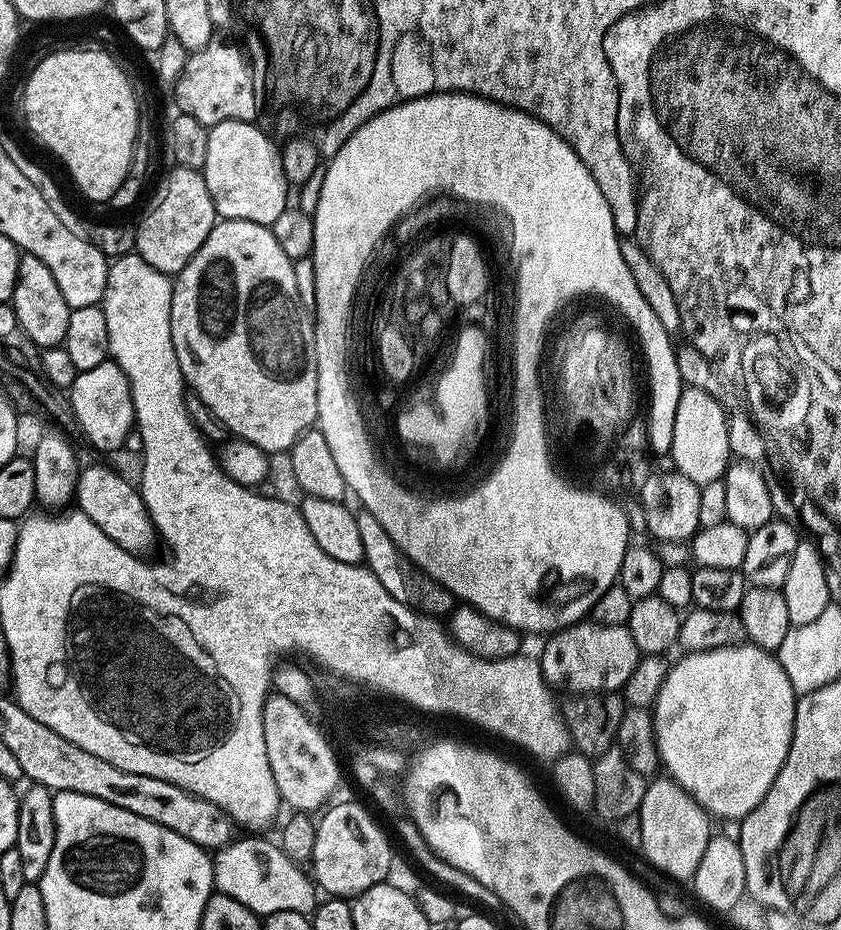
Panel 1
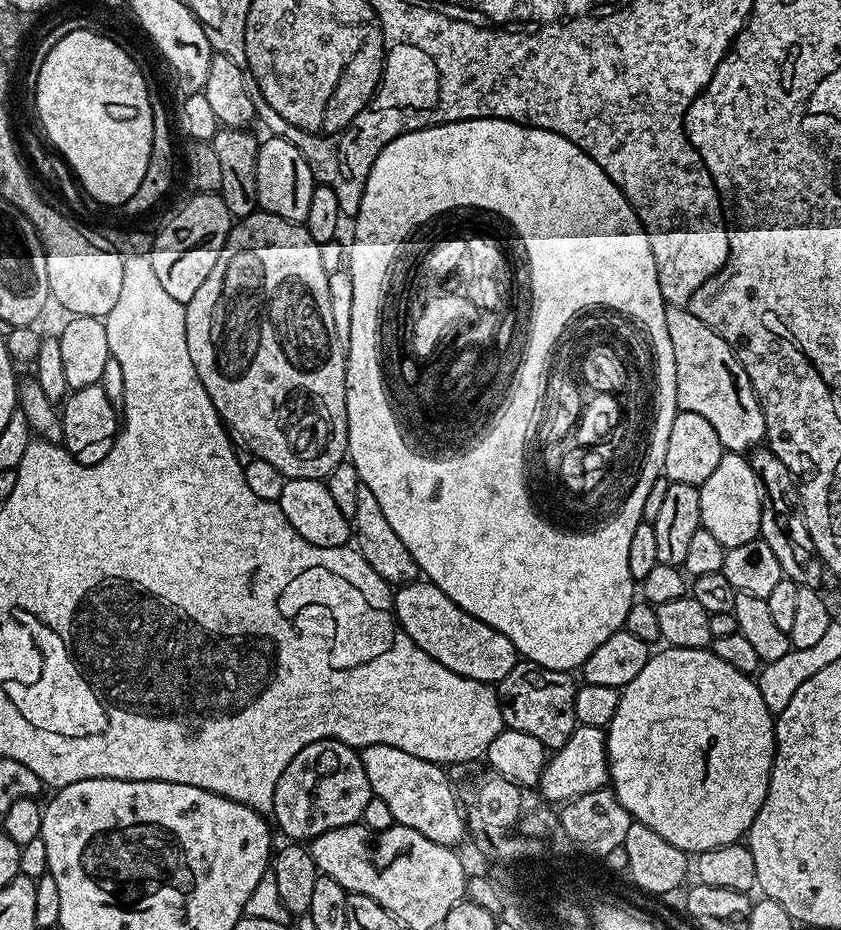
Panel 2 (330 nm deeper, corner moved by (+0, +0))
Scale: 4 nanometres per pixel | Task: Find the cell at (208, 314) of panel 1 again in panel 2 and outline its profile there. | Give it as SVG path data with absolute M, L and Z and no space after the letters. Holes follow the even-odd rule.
M260 210L245 216L228 233L222 246L222 254L218 254L218 262L214 262L214 270L210 270L206 282L194 293L194 298L184 309L186 314L186 340L190 346L190 360L194 362L194 370L198 370L198 378L210 394L210 402L216 408L220 419L233 433L236 432L248 443L251 455L257 460L270 462L270 466L278 466L278 470L286 478L310 478L319 480L327 478L334 466L345 463L348 455L348 419L346 418L346 348L336 337L338 326L334 322L334 310L330 310L330 282L328 272L322 266L320 245L310 238L307 227L291 220L283 220L281 216L272 216Z

